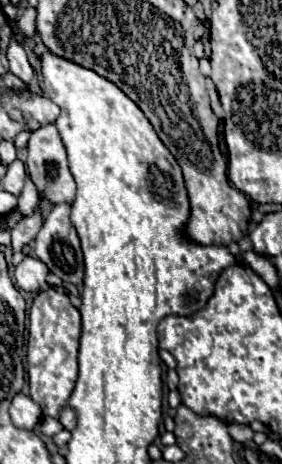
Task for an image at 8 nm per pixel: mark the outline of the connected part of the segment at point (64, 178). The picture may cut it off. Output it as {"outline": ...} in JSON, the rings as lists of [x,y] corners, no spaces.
{"outline":[[[54,124],[42,126],[40,130],[36,130],[36,132],[30,134],[26,172],[28,172],[30,180],[34,182],[34,186],[38,190],[38,196],[42,200],[48,200],[50,204],[60,204],[60,202],[72,204],[74,192],[76,192],[76,184],[74,184],[74,178],[72,178],[70,168],[68,168],[64,144],[62,144],[60,134],[58,134],[58,130],[56,130]]]}

